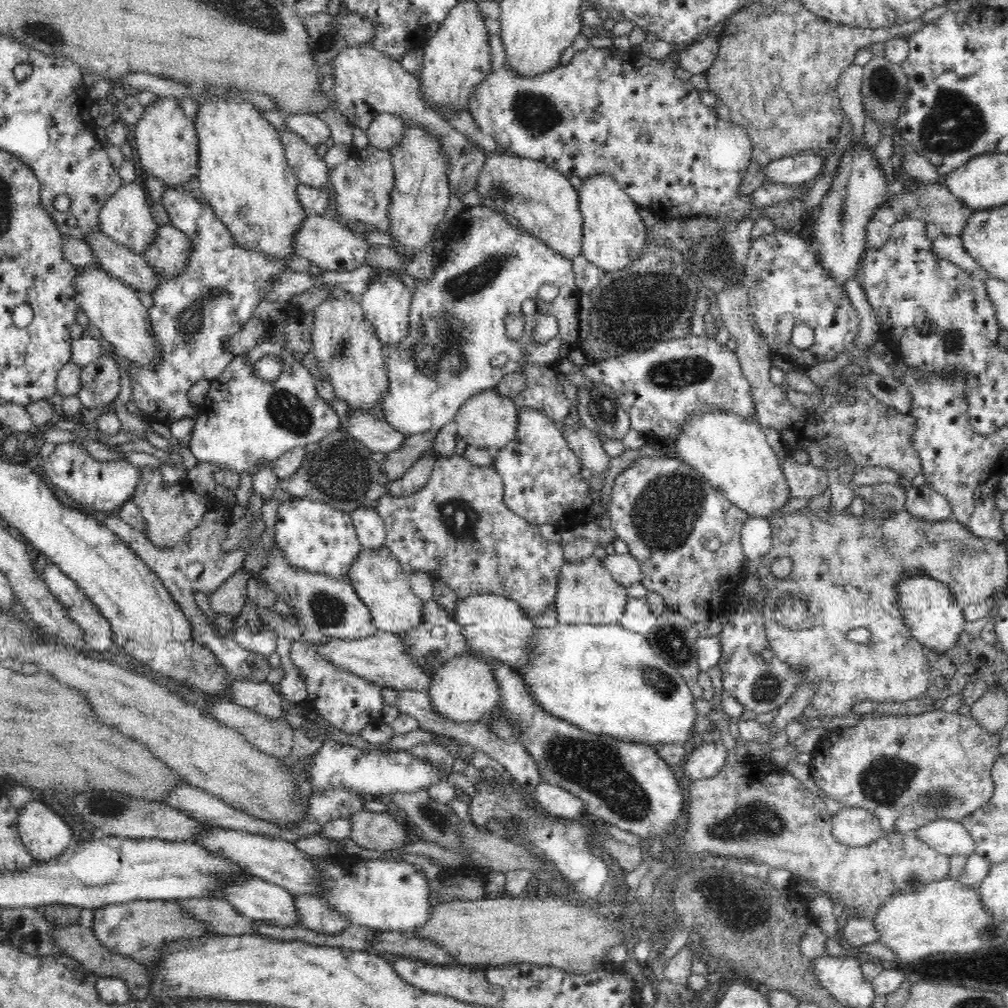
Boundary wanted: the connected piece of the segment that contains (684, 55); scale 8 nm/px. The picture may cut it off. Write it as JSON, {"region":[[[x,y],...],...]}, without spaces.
{"region":[[[712,32],[703,40],[692,42],[678,54],[679,63],[692,74],[705,74],[719,54],[719,39]]]}

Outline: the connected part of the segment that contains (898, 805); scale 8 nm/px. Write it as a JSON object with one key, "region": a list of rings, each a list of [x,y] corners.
{"region":[[[942,709],[918,714],[918,716],[906,716],[895,710],[893,712],[875,712],[873,715],[858,717],[858,724],[856,726],[840,728],[833,724],[831,732],[828,732],[824,738],[820,738],[820,742],[816,744],[816,748],[811,751],[810,775],[814,779],[818,789],[826,794],[828,798],[840,802],[844,807],[865,808],[873,812],[879,818],[884,832],[915,834],[916,830],[920,830],[920,828],[931,822],[938,822],[938,820],[961,822],[966,816],[974,814],[979,808],[990,802],[990,799],[994,796],[996,787],[993,770],[996,760],[1000,759],[1000,756],[1003,755],[1000,753],[1000,740],[1002,740],[1002,736],[999,732],[991,733],[988,729],[982,727],[972,714],[960,714],[957,711],[947,712]]]}

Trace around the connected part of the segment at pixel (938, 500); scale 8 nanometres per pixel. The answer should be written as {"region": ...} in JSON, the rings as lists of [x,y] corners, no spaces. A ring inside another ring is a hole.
{"region":[[[926,482],[906,489],[905,506],[912,515],[933,521],[952,519],[954,514],[948,498]]]}

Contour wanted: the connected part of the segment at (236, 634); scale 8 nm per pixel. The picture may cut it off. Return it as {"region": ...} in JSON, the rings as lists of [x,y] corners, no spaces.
{"region":[[[242,615],[234,617],[232,641],[236,642],[244,650],[262,654],[264,658],[269,658],[277,650],[274,632],[264,630],[264,628],[254,630]]]}

